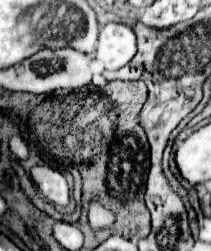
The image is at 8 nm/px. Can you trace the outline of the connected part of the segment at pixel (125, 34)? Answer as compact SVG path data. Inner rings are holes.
M110 22L104 26L96 58L106 70L118 70L126 66L136 54L136 34L128 24Z

